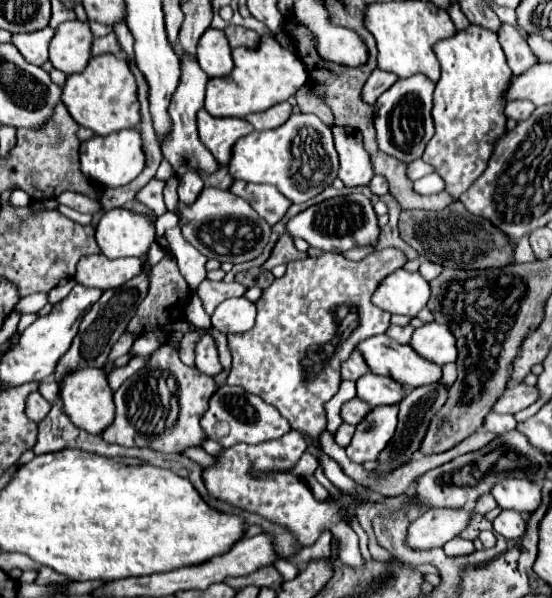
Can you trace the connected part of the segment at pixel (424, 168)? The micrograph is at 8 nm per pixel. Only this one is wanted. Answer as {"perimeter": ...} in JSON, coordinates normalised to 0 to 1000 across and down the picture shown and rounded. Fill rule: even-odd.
{"perimeter":[[[764,264],[754,266],[752,269],[737,274],[736,291],[748,304],[775,293],[775,289],[783,289],[783,276],[768,273]]]}

